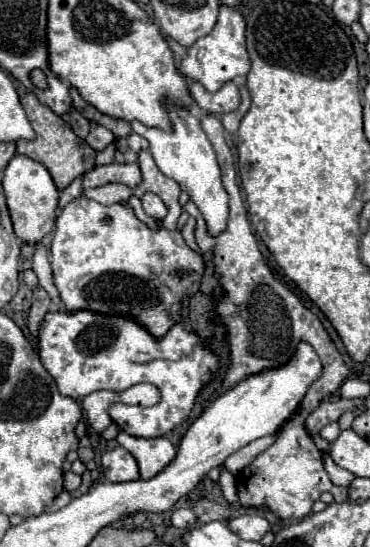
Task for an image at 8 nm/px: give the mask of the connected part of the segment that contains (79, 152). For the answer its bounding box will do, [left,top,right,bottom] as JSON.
[17,92,95,190]

